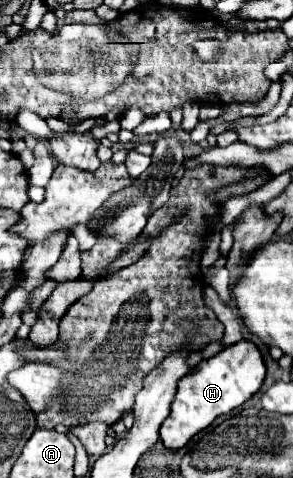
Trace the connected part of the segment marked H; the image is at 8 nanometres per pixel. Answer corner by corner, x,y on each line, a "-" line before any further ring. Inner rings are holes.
241,340
223,348
219,354
201,360
189,374
179,380
179,388
175,400
171,404
171,412
161,424
161,440
167,448
179,450
183,448
197,432
205,430
217,416
231,412
249,400
263,384
265,364
261,352
253,342

